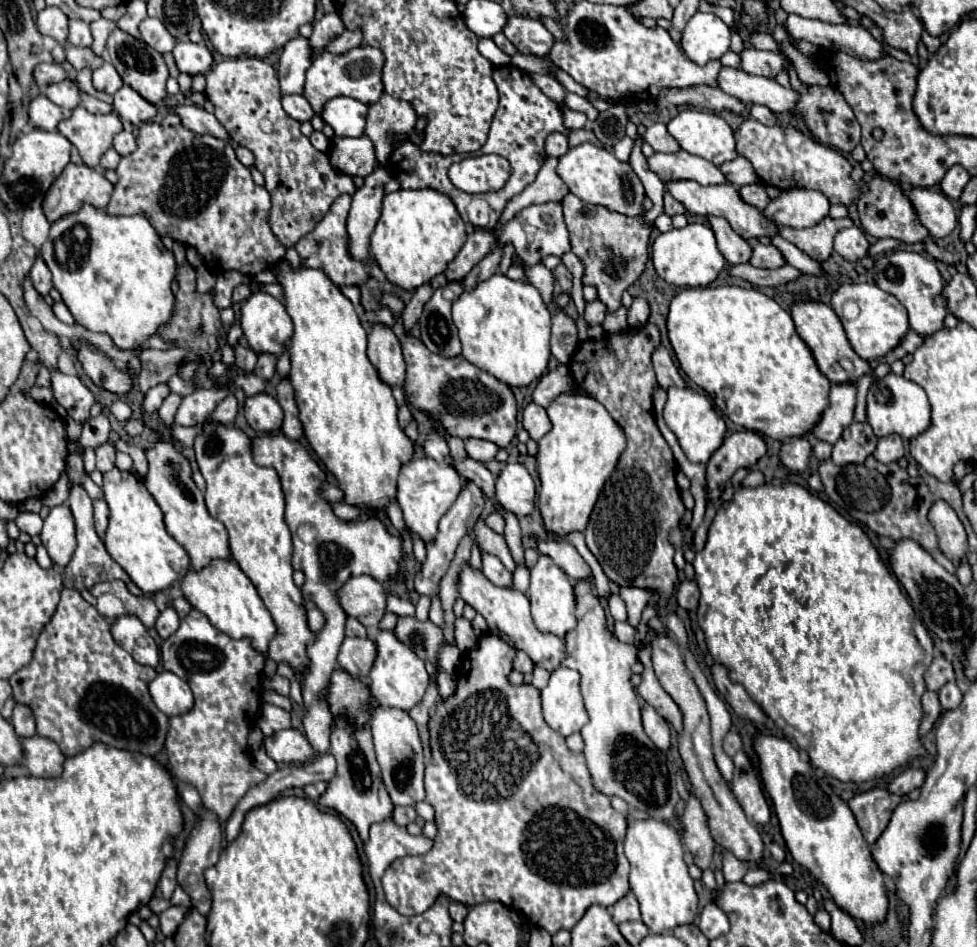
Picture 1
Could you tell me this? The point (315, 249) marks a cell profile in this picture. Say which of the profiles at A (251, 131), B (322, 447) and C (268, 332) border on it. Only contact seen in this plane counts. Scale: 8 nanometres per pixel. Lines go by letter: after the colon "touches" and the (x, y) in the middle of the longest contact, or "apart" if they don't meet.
A: touches (322, 217)
B: touches (325, 274)
C: apart

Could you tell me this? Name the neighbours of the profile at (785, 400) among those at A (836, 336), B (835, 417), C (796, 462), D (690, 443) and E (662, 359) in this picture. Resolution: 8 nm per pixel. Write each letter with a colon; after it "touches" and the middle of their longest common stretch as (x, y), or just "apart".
A: touches (809, 349)
B: touches (821, 412)
C: touches (792, 437)
D: touches (713, 403)
E: touches (683, 375)

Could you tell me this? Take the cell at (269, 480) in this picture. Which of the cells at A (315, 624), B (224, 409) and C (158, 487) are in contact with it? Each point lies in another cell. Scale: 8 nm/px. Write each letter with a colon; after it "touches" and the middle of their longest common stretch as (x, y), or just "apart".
A: touches (308, 625)
B: touches (218, 423)
C: touches (219, 521)

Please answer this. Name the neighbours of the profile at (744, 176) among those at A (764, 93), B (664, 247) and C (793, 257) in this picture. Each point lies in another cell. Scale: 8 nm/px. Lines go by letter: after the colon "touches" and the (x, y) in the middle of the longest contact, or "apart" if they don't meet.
A: apart
B: apart
C: apart

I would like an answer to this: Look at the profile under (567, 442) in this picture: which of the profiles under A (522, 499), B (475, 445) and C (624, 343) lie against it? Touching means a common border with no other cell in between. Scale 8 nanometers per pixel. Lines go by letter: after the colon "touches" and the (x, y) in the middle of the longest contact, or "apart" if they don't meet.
A: touches (535, 499)
B: apart
C: touches (615, 421)

